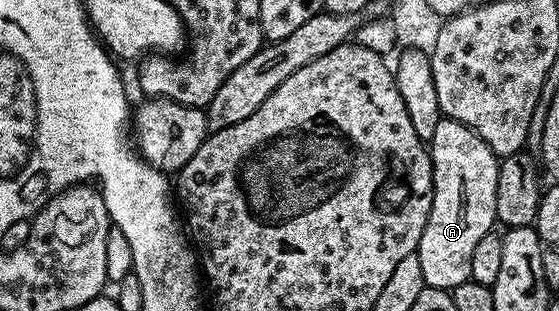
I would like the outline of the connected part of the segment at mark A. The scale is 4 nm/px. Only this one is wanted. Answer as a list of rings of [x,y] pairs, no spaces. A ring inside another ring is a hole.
[[[443,117],[440,118],[436,131],[429,144],[431,152],[431,168],[433,169],[433,201],[429,221],[425,221],[425,233],[421,233],[418,257],[421,261],[423,282],[428,287],[442,287],[452,289],[462,282],[470,280],[471,270],[469,261],[473,257],[473,249],[496,226],[495,210],[497,209],[497,173],[499,159],[465,125]]]

